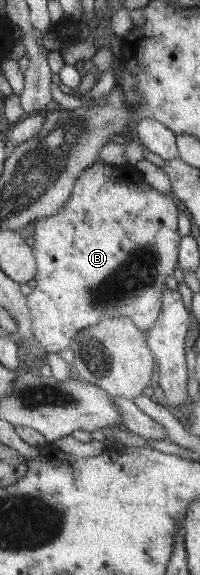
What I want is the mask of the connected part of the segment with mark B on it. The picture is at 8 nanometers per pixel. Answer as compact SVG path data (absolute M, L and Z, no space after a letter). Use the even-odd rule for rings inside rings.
M96 161L77 176L77 180L73 182L69 200L63 204L63 208L59 208L57 214L39 218L39 220L35 220L32 223L34 242L31 254L33 254L35 260L35 276L33 276L33 280L35 280L36 284L29 296L25 298L25 302L27 302L27 308L29 308L27 312L31 314L31 334L37 340L39 348L43 348L45 354L55 353L57 350L63 350L63 348L69 349L71 340L81 330L87 330L87 328L95 326L103 318L119 318L119 316L127 318L143 334L145 330L151 328L151 324L159 316L161 290L163 290L163 286L166 286L166 281L172 277L175 268L178 267L177 254L180 240L179 234L176 232L176 210L178 207L179 204L176 200L165 196L165 194L159 194L149 184L146 184L133 165L125 163L122 166L112 166Z

